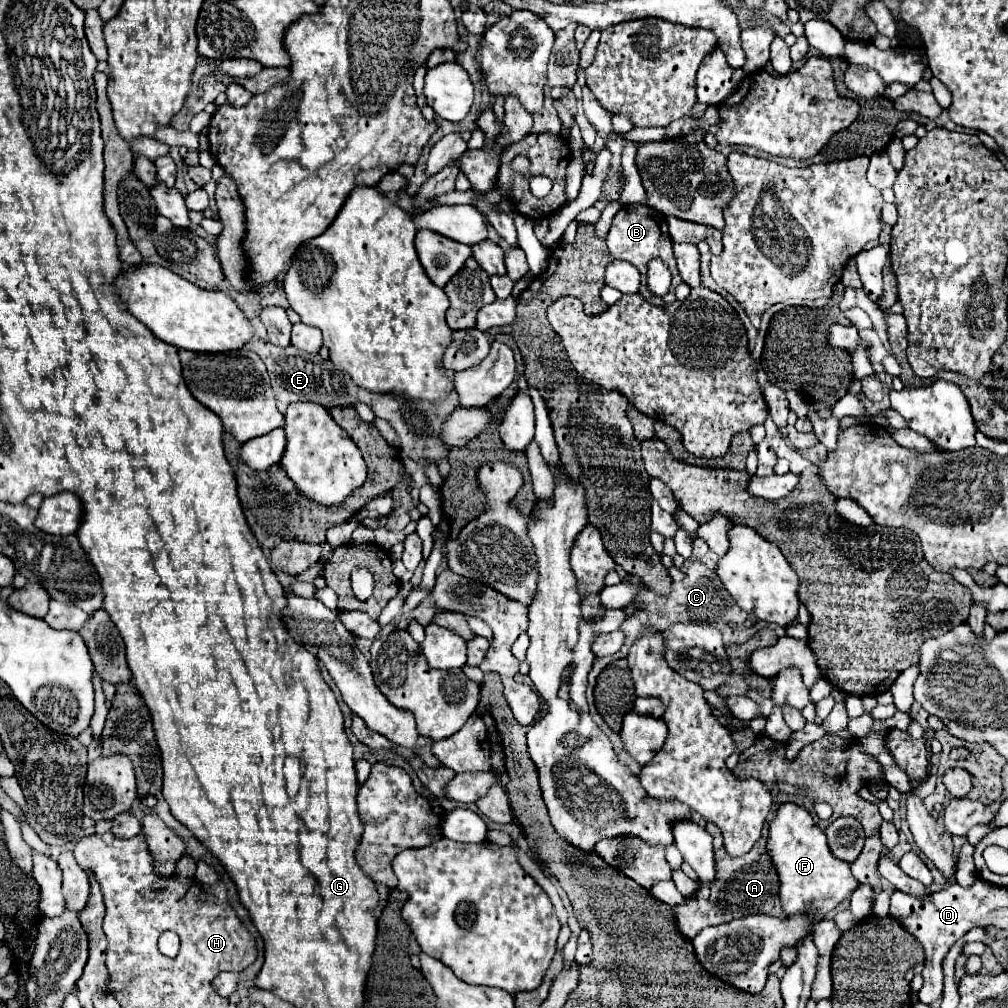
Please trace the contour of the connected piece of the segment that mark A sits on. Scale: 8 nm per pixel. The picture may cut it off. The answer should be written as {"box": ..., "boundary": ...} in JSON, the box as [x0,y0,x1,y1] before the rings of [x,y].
{"box":[673,822,779,940],"boundary":[[[707,822],[705,828],[713,836],[713,844],[715,844],[715,868],[717,868],[715,882],[711,886],[701,882],[699,894],[695,894],[695,898],[687,898],[683,906],[673,906],[679,934],[683,932],[683,938],[691,938],[691,940],[707,926],[719,926],[719,924],[725,924],[725,922],[731,922],[735,918],[743,918],[749,914],[769,914],[773,910],[773,902],[779,892],[777,872],[765,852],[767,832],[761,834],[761,838],[755,842],[749,854],[731,858],[723,848],[719,828],[711,822]]]}

